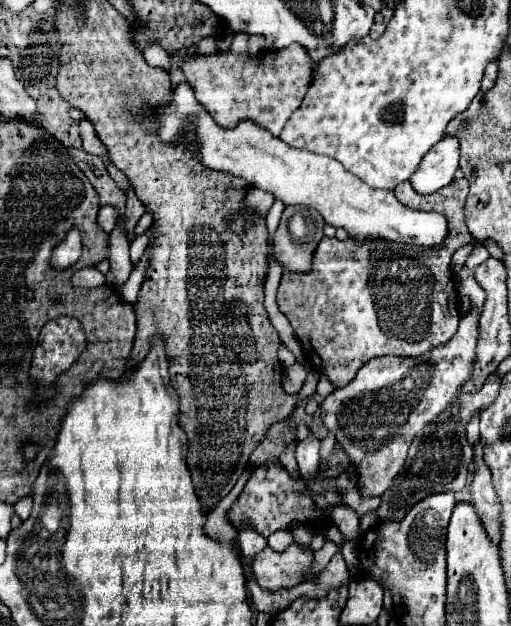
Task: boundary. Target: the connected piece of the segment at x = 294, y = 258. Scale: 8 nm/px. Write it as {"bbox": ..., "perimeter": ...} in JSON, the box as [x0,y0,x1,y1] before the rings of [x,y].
{"bbox":[275,206,325,272],"perimeter":[[[287,206],[275,234],[275,254],[283,268],[307,272],[311,254],[323,238],[325,220],[309,206]]]}

